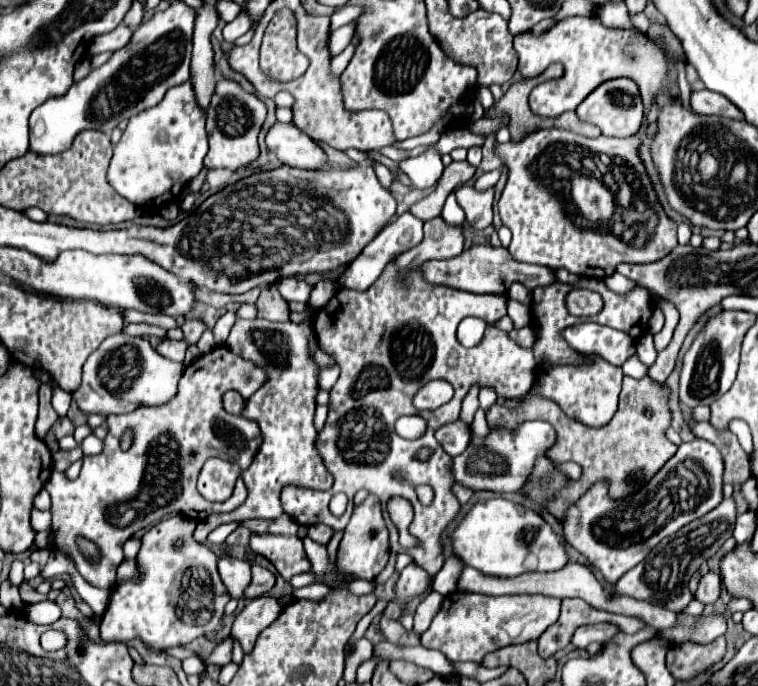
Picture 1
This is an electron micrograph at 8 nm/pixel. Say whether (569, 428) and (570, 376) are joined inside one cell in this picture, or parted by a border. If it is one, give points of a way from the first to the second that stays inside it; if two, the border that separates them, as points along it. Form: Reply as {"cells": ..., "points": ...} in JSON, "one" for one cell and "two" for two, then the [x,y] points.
{"cells":"two","points":[[531,396],[537,394],[540,395],[540,398],[555,401],[569,417],[578,419],[589,427],[604,427],[617,412],[624,376]]}

